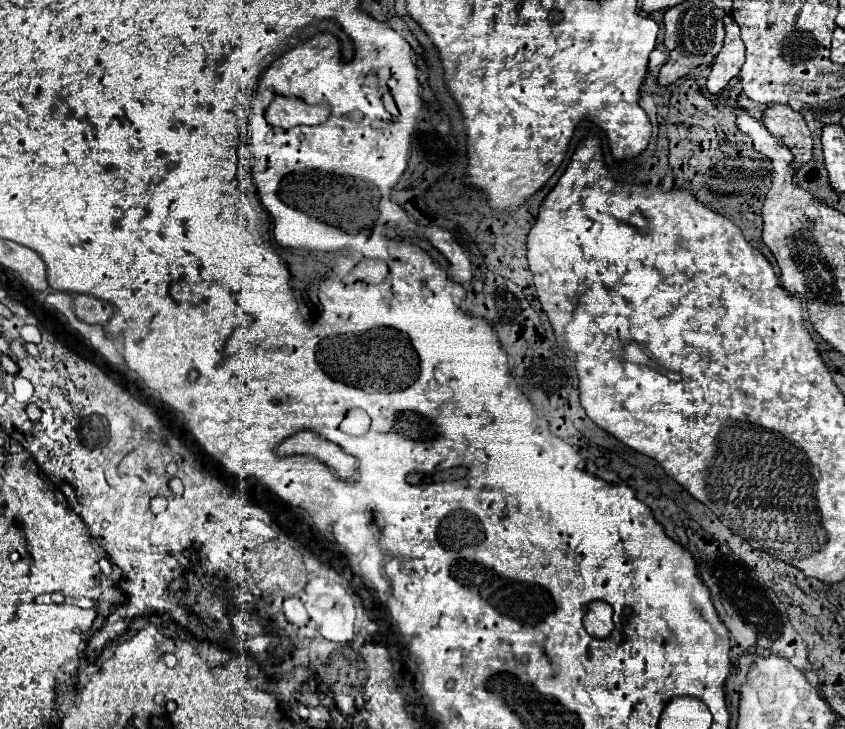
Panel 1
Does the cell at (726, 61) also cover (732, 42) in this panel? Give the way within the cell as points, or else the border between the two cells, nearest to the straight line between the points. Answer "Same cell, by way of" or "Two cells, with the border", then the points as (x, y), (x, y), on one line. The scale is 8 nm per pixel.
Same cell, by way of (726, 51)

